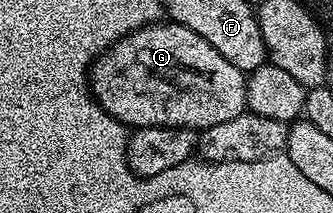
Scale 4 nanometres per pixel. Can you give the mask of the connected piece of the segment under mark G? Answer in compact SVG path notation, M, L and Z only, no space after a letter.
M154 23L146 25L143 29L134 29L132 33L121 38L108 49L104 50L93 62L88 70L89 87L93 94L93 98L97 100L97 104L105 113L111 114L117 121L122 121L126 127L133 129L142 129L143 127L171 127L172 129L195 129L203 130L215 127L219 123L227 123L227 119L235 119L241 113L246 112L246 74L241 72L239 67L235 67L231 63L227 63L227 59L223 59L223 55L219 55L219 51L215 51L215 47L211 47L211 43L207 43L207 39L203 39L199 35L195 35L195 31L191 31L182 25L174 25L172 23Z

